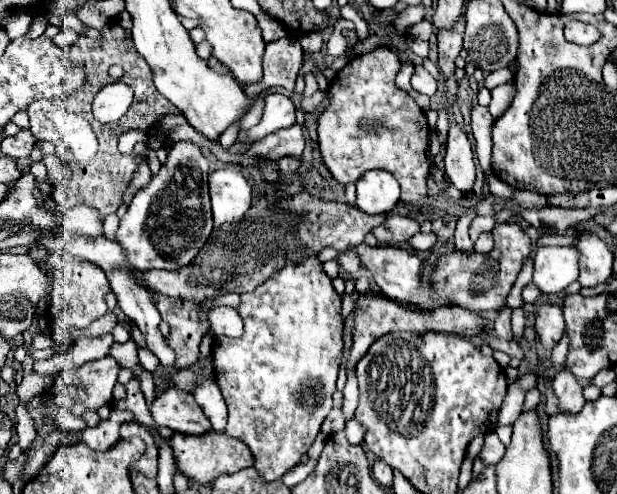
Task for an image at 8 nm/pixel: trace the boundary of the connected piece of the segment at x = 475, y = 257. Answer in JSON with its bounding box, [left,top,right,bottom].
[430,222,530,312]

